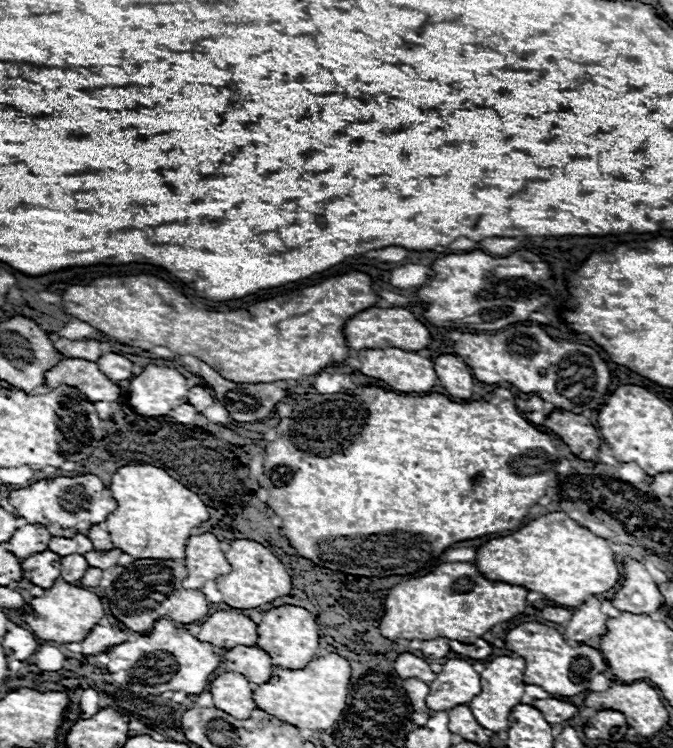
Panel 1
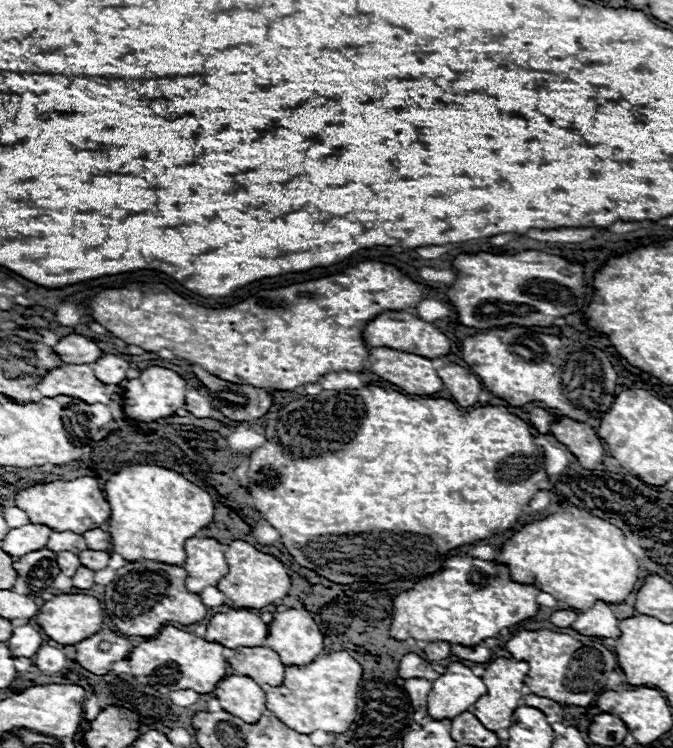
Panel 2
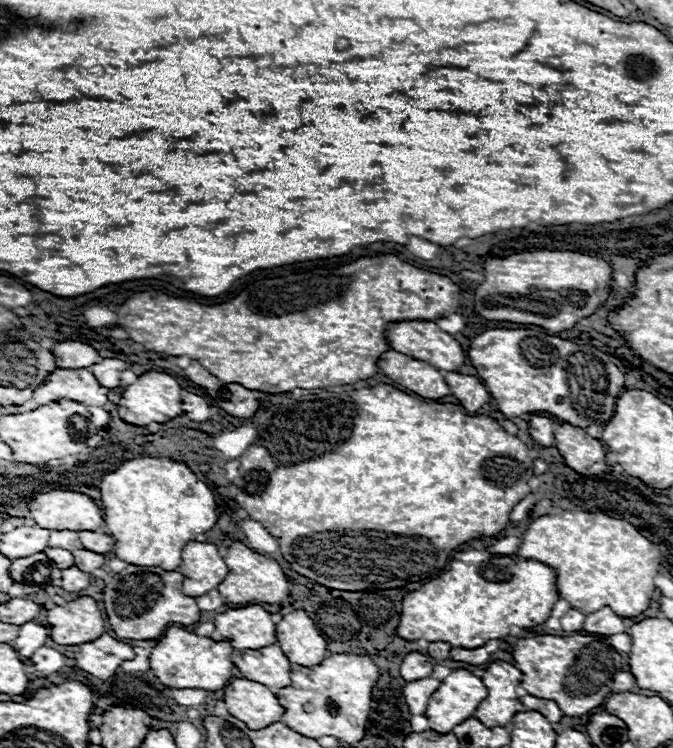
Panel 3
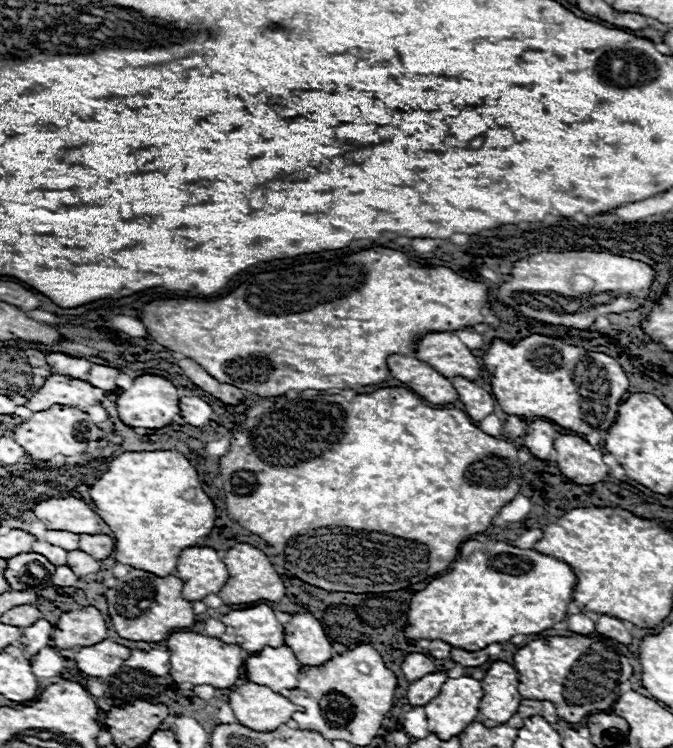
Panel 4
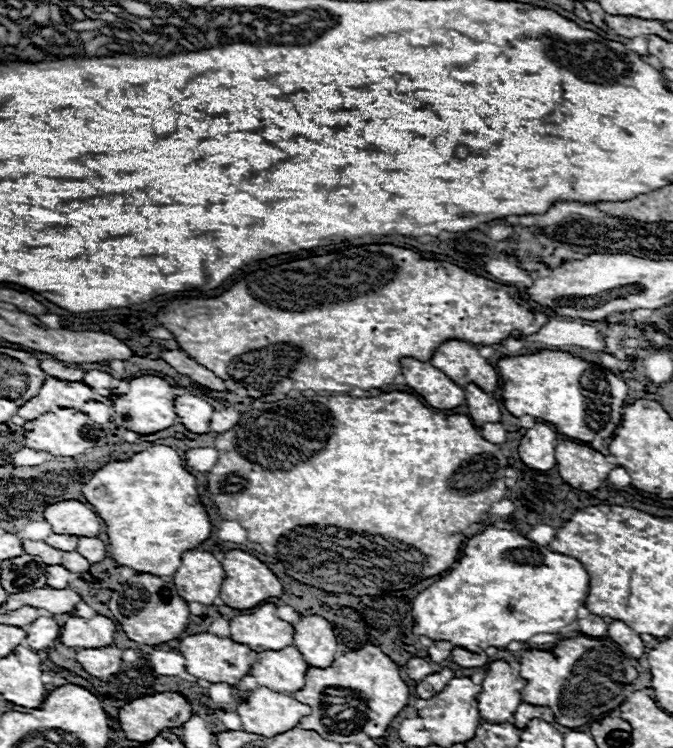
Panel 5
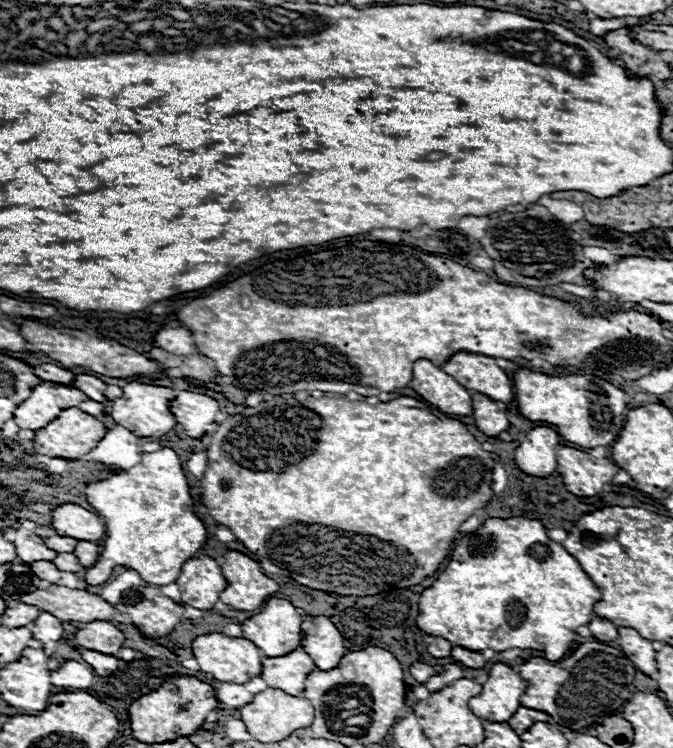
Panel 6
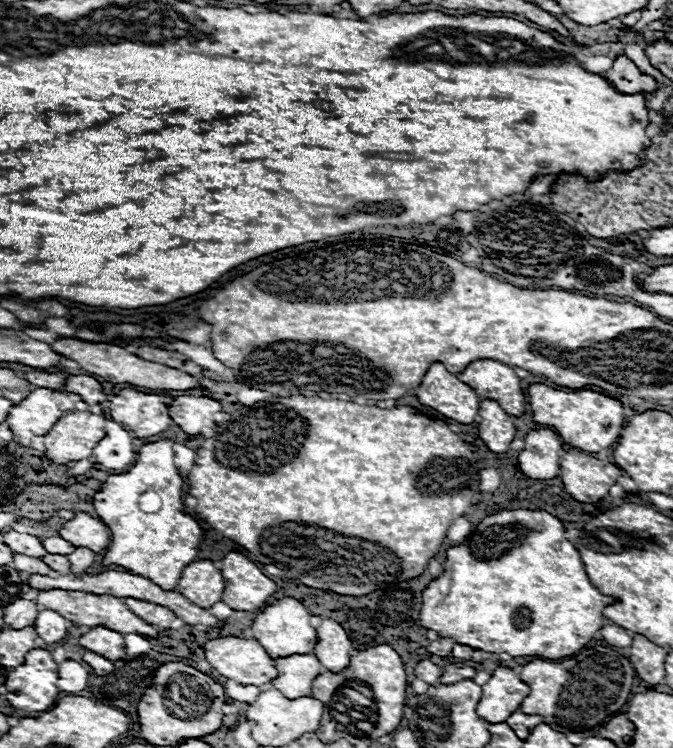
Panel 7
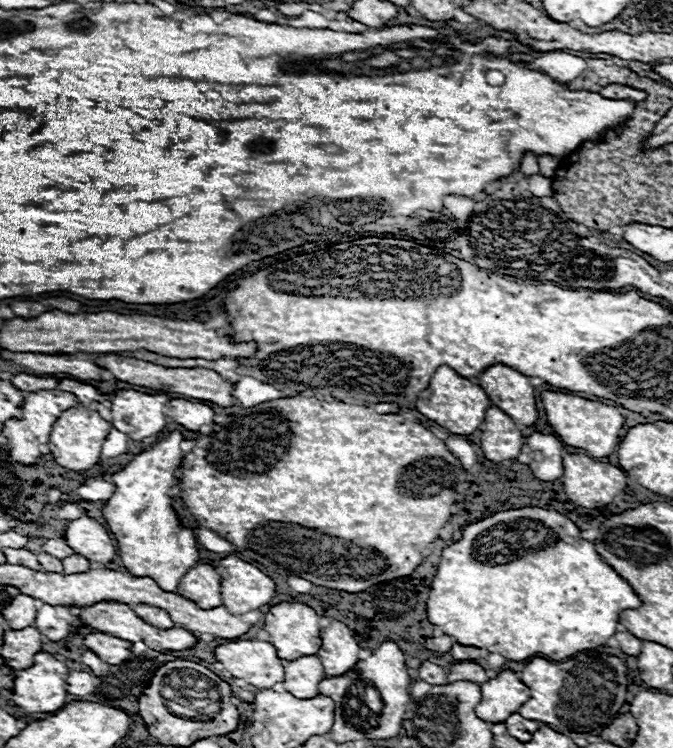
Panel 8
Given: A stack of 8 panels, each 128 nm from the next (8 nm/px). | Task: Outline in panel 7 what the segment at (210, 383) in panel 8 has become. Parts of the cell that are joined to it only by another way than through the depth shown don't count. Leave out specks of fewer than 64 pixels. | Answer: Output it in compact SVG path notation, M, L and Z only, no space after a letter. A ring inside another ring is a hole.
M58 338L52 344L54 352L62 354L68 360L78 362L86 372L90 374L98 374L104 380L112 382L112 384L134 384L134 386L142 386L142 388L150 388L150 390L192 390L192 388L204 388L200 384L200 380L192 374L186 374L182 370L174 370L170 366L164 364L156 364L156 362L148 362L142 360L134 354L128 354L122 346L110 346L110 344L92 344L92 342L84 342L84 340L76 340L76 338Z

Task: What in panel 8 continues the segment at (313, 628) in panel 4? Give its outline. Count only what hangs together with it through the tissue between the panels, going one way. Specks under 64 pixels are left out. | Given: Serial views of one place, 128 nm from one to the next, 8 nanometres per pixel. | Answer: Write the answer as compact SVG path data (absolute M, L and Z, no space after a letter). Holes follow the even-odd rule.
M332 620L330 628L322 630L320 638L322 646L318 650L318 658L322 660L328 676L342 676L354 670L354 664L358 664L360 646L346 624Z

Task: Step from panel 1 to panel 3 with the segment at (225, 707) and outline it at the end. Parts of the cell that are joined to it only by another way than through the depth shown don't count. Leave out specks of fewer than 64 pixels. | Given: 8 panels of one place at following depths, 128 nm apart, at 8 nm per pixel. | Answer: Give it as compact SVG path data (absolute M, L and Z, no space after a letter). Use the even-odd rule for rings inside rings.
M236 678L224 688L224 702L228 712L252 730L280 722L284 716L278 696L272 694L268 686L246 678Z

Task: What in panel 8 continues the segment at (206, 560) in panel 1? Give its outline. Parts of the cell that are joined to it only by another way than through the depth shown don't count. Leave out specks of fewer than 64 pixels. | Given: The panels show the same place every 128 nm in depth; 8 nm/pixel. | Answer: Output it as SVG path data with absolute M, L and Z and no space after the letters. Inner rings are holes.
M198 564L190 568L176 590L186 600L198 604L198 608L220 606L220 576L210 564Z

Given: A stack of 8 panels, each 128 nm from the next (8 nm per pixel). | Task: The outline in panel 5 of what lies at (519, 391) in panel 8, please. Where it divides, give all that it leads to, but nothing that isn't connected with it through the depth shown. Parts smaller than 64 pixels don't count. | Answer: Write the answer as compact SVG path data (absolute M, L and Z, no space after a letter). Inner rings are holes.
M462 340L444 342L432 356L430 364L440 368L440 372L446 372L446 376L450 376L450 380L460 386L478 384L478 388L484 392L496 392L500 386L496 368L486 358L482 358L472 344Z

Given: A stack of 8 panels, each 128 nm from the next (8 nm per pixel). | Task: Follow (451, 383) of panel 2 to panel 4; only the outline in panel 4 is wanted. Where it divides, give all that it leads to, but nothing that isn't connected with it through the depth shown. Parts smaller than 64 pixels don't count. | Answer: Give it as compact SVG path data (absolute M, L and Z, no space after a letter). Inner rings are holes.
M454 378L452 380L454 388L458 390L458 396L462 400L462 404L466 406L466 414L480 422L484 420L488 414L494 412L494 404L496 404L496 398L486 392L482 386L478 386L476 382L470 382L466 378Z

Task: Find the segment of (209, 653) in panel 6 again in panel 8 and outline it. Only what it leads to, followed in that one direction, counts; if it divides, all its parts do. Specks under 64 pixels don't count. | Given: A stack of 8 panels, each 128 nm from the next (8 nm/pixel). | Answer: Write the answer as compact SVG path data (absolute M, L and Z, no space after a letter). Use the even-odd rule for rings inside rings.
M234 640L218 646L214 656L234 678L254 684L260 690L274 688L284 680L282 660L270 642Z

